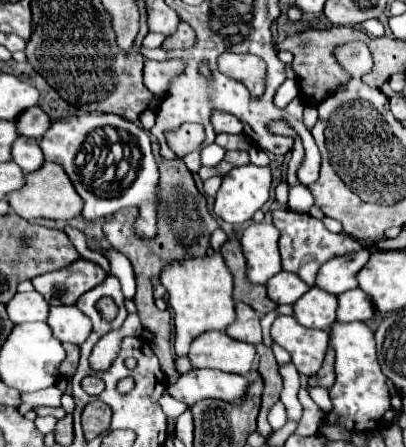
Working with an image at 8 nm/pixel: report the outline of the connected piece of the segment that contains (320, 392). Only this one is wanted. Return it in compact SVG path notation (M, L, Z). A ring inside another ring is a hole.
M313 387L308 389L313 401L324 411L328 412L332 409L332 403L329 397L329 391L323 387Z

